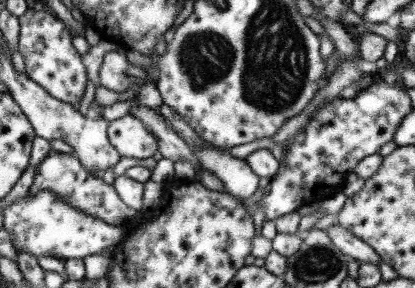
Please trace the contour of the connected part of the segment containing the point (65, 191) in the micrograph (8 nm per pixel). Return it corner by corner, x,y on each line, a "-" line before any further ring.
51,150
43,161
36,166
34,180
29,192
40,192
41,189
53,192
55,196
59,196
60,200
66,200
68,205
72,205
72,208
80,209
82,213
96,217
108,225
121,226
136,216
138,212
124,204
113,185
105,183
100,176
95,177
88,172
78,158
70,153

